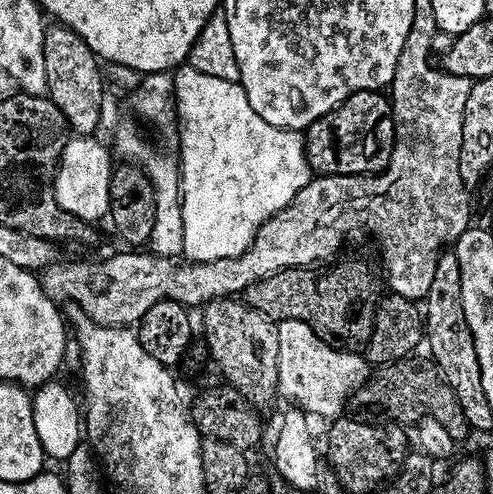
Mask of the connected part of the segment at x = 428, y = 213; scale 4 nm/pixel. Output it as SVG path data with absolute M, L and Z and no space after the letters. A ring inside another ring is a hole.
M419 23L410 26L410 34L406 34L406 46L402 46L402 54L398 54L398 66L394 70L394 78L390 85L390 103L392 105L392 121L394 122L394 150L390 154L390 162L385 166L382 172L375 174L365 174L362 176L322 176L317 175L308 181L306 186L302 186L302 190L298 190L298 194L294 194L294 198L280 212L276 212L269 218L263 226L258 229L255 236L252 237L252 245L235 258L226 258L225 260L212 260L209 264L198 264L195 262L183 262L177 268L172 268L173 261L167 256L158 256L148 250L124 250L128 252L120 252L117 256L108 256L105 260L78 260L74 264L63 264L57 262L50 267L43 269L42 283L44 292L51 300L63 302L64 299L73 300L79 311L88 315L90 320L96 324L108 324L111 328L121 326L139 325L140 319L146 314L146 310L150 310L150 306L154 306L154 302L159 300L176 300L182 305L203 306L210 300L219 300L221 298L232 298L237 294L243 293L255 280L260 280L264 276L269 276L275 272L281 272L287 268L306 268L309 266L319 265L321 262L328 262L333 259L332 256L340 248L344 236L348 236L351 232L368 231L374 239L380 243L380 256L384 259L384 272L388 275L388 284L395 295L406 298L413 302L423 301L428 295L432 279L434 278L434 266L438 266L438 258L440 253L445 251L449 246L455 245L456 239L473 223L472 208L468 205L469 189L464 187L464 179L460 173L460 151L462 150L462 118L466 114L466 98L470 98L470 90L473 81L467 76L455 76L444 71L443 68L432 64L428 61L426 53L420 49L420 27Z

